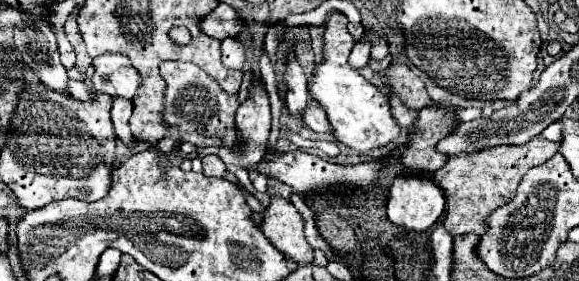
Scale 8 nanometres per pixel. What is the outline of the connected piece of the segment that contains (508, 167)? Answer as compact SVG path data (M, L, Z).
M534 136L524 146L494 146L474 154L460 154L448 158L448 162L434 172L434 184L444 190L446 196L446 218L444 228L452 236L460 234L486 234L486 218L504 202L514 198L514 190L518 188L522 176L532 168L546 160L550 160L558 152L560 142L550 142L544 136Z

